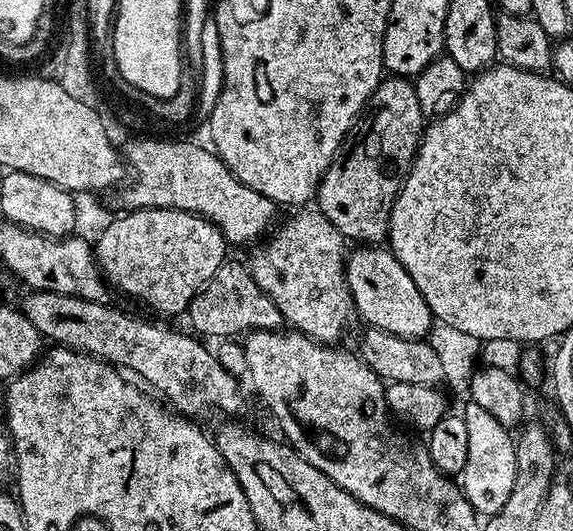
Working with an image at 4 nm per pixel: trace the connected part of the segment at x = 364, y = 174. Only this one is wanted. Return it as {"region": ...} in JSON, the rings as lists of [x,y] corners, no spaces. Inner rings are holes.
{"region":[[[389,75],[381,79],[342,150],[337,152],[330,162],[314,197],[315,207],[319,208],[322,214],[326,214],[326,218],[330,218],[334,226],[338,226],[345,241],[359,242],[364,246],[376,246],[387,241],[392,207],[412,168],[416,151],[420,148],[420,140],[424,137],[425,127],[426,118],[422,114],[422,106],[418,106],[415,83],[403,76]]]}

